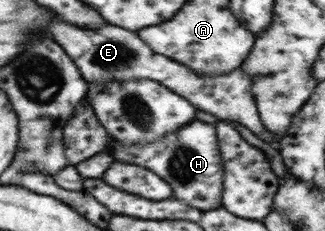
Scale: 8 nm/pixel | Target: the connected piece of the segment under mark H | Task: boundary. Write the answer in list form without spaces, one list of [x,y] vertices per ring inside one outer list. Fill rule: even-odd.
[[[193,119],[189,125],[179,129],[174,134],[169,133],[168,139],[153,143],[150,148],[143,144],[129,144],[109,139],[109,145],[105,145],[105,151],[113,149],[113,157],[127,163],[143,165],[149,171],[155,171],[161,179],[165,179],[173,187],[173,197],[179,201],[185,201],[191,207],[197,207],[201,211],[211,211],[221,207],[221,195],[223,195],[223,158],[219,152],[219,141],[216,135],[216,125]]]

